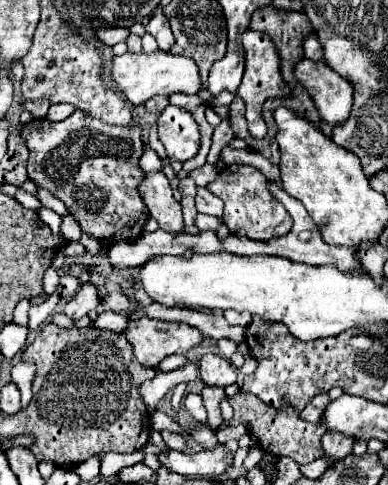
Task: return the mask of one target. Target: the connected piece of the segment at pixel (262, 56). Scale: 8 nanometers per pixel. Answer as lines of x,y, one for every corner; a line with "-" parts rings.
247,30
243,34
243,46
245,46
245,56
247,56
247,66
245,66
245,74
243,74
243,82
239,86
239,90
235,94
226,90
215,97
215,100
207,102
207,105
214,107
228,105
239,96
245,100
247,104
247,122
249,122
249,132
253,138
263,138
265,136
265,120
261,114
261,106
265,100
269,98
287,98
291,96
291,88
289,84
283,80
281,76
281,58
277,54
275,44
271,42
271,38
263,32
255,32
255,30

